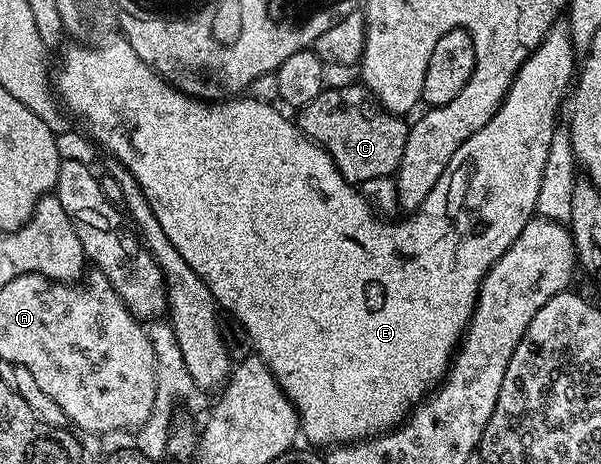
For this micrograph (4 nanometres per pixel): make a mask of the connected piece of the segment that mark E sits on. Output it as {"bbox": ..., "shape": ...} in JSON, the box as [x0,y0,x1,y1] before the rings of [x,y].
{"bbox":[55,20,575,448],"shape":[[[558,20],[554,22],[552,28],[545,34],[545,39],[541,41],[540,46],[529,55],[526,62],[521,65],[516,78],[513,79],[511,88],[507,92],[505,99],[501,102],[501,107],[494,112],[489,122],[483,124],[483,128],[479,128],[479,132],[475,132],[475,136],[470,138],[462,144],[459,152],[455,152],[455,156],[451,156],[451,164],[447,164],[447,168],[443,168],[443,176],[439,176],[439,180],[435,184],[435,188],[431,188],[431,192],[427,192],[427,200],[423,200],[423,204],[417,210],[412,211],[402,222],[389,222],[393,220],[386,220],[384,217],[378,216],[373,207],[365,201],[360,189],[354,183],[348,182],[345,177],[339,172],[339,168],[331,160],[331,156],[326,152],[322,146],[318,146],[316,142],[311,141],[300,126],[292,117],[284,118],[276,109],[278,108],[274,103],[261,102],[255,97],[246,96],[246,98],[233,98],[230,102],[200,102],[197,98],[188,98],[181,89],[178,88],[172,81],[166,80],[160,74],[154,72],[150,66],[143,64],[143,60],[139,60],[139,56],[135,56],[135,48],[131,48],[131,44],[127,44],[127,40],[120,36],[114,36],[110,42],[105,42],[102,46],[93,46],[97,44],[69,44],[64,47],[65,55],[61,58],[61,67],[56,67],[55,70],[55,94],[59,99],[60,105],[64,107],[70,115],[78,114],[79,117],[85,121],[85,126],[89,129],[89,134],[98,142],[99,145],[105,146],[105,150],[116,161],[121,162],[127,167],[135,176],[135,180],[139,182],[139,188],[143,188],[143,196],[147,196],[147,204],[151,204],[151,208],[155,212],[155,220],[159,220],[159,224],[163,228],[163,232],[167,232],[167,240],[171,240],[171,244],[175,244],[175,248],[179,248],[179,256],[183,256],[183,260],[187,260],[187,264],[191,264],[191,268],[196,274],[202,278],[207,284],[207,288],[213,293],[213,299],[216,300],[218,307],[230,310],[239,321],[245,325],[245,330],[249,333],[249,338],[253,341],[256,357],[265,361],[267,368],[271,368],[271,372],[275,376],[275,380],[279,384],[279,388],[289,398],[290,404],[297,409],[297,420],[299,423],[300,433],[303,438],[306,438],[314,447],[325,446],[324,448],[332,448],[338,444],[347,442],[360,442],[362,438],[372,438],[382,432],[388,432],[401,425],[405,421],[407,415],[412,411],[413,407],[418,405],[444,379],[445,375],[449,373],[449,367],[453,360],[453,355],[456,354],[458,346],[461,344],[462,337],[465,333],[466,326],[469,325],[469,317],[473,314],[473,307],[477,305],[477,293],[481,290],[481,281],[485,278],[486,272],[498,262],[503,256],[503,252],[507,252],[511,248],[511,244],[515,244],[515,240],[519,236],[519,232],[523,232],[525,224],[535,217],[537,208],[537,201],[539,200],[539,184],[543,176],[543,164],[547,164],[547,156],[551,148],[551,140],[553,139],[554,130],[558,129],[559,122],[557,122],[557,109],[561,106],[561,97],[566,97],[567,91],[571,86],[571,79],[575,74],[575,62],[573,66],[573,54],[575,55],[575,47],[573,45],[573,38],[569,34],[569,23],[565,20]]]}

